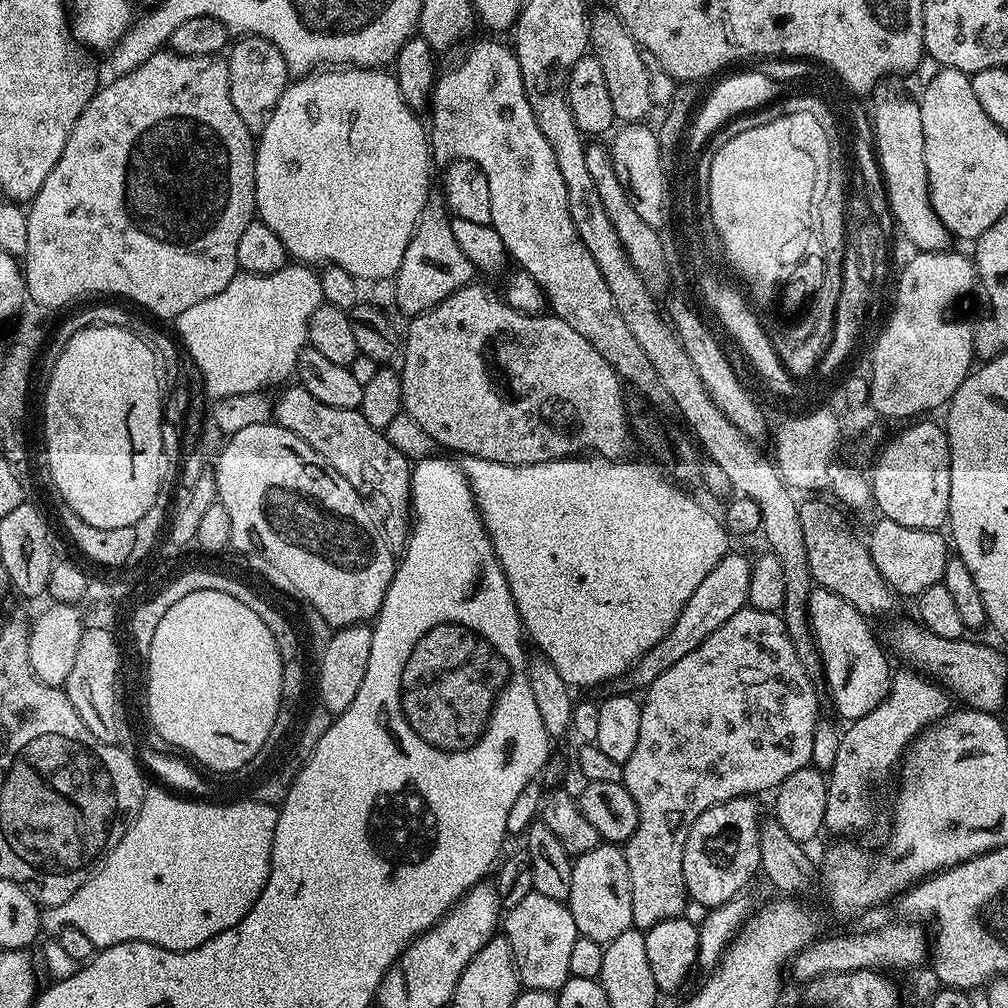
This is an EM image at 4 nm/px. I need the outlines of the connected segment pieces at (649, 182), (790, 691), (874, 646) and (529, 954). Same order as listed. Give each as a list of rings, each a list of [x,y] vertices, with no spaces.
[[[625,123],[620,129],[621,132],[613,138],[610,143],[610,151],[612,154],[612,161],[614,162],[614,174],[618,174],[618,178],[622,182],[622,186],[628,191],[628,196],[632,200],[634,210],[638,210],[638,215],[642,217],[642,222],[650,222],[650,226],[657,230],[663,229],[664,212],[666,216],[666,205],[670,200],[670,193],[668,194],[668,184],[664,181],[664,174],[666,168],[662,164],[660,157],[660,137],[655,131],[652,132],[647,128],[647,123]]]
[[[745,606],[742,610],[738,610],[738,614],[734,614],[734,618],[730,618],[725,624],[718,626],[718,630],[714,630],[710,634],[710,638],[706,638],[706,642],[702,642],[702,646],[690,650],[690,654],[686,654],[686,658],[678,658],[678,662],[674,662],[674,666],[670,666],[670,670],[662,670],[662,674],[658,674],[658,678],[654,678],[652,685],[643,693],[640,705],[642,722],[638,729],[638,742],[634,745],[630,758],[623,764],[624,778],[622,781],[630,798],[634,798],[634,806],[638,806],[638,826],[634,830],[634,834],[630,834],[630,838],[625,840],[622,845],[626,866],[630,866],[630,902],[634,902],[632,923],[635,927],[646,930],[666,918],[674,918],[683,913],[684,905],[689,902],[690,897],[682,874],[682,854],[686,850],[686,838],[690,834],[690,826],[703,812],[710,810],[715,804],[724,804],[735,796],[756,794],[752,792],[769,791],[768,793],[771,793],[779,788],[782,782],[786,782],[786,778],[790,778],[790,774],[794,774],[794,770],[802,770],[812,764],[814,730],[816,723],[822,718],[820,700],[816,697],[816,688],[812,684],[815,684],[813,677],[806,674],[806,670],[790,642],[790,634],[784,625],[783,615],[780,612],[767,612]]]
[[[819,586],[813,587],[808,599],[808,619],[812,625],[812,637],[816,639],[816,648],[820,652],[822,680],[828,683],[828,692],[832,695],[832,704],[844,722],[851,722],[870,714],[886,698],[892,685],[893,665],[888,665],[888,656],[880,649],[876,636],[872,633],[869,621],[846,598],[834,594]]]
[[[535,891],[526,894],[518,906],[507,909],[502,920],[502,935],[510,942],[516,973],[525,989],[556,992],[568,981],[570,954],[574,954],[578,933],[574,914],[570,914],[565,901],[554,901]]]

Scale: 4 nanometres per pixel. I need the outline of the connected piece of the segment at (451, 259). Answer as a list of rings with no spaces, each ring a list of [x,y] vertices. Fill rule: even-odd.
[[[438,186],[429,187],[426,206],[423,207],[415,234],[407,244],[402,266],[394,278],[397,308],[406,318],[420,316],[471,283],[475,272],[476,269],[454,241],[452,216],[443,189]]]

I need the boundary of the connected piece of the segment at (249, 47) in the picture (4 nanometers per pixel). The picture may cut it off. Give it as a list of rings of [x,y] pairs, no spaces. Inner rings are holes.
[[[243,35],[229,47],[226,63],[230,74],[230,100],[248,129],[259,133],[273,106],[290,82],[290,73],[282,52],[268,39]]]

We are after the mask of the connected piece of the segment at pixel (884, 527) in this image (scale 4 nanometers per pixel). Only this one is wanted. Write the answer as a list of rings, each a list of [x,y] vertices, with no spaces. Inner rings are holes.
[[[883,518],[877,521],[872,533],[866,536],[868,553],[874,566],[878,566],[878,574],[882,574],[893,592],[901,597],[915,598],[922,594],[922,590],[930,590],[930,586],[943,581],[946,562],[950,558],[950,544],[945,537],[944,540],[940,537],[939,531],[901,526],[898,522]]]

